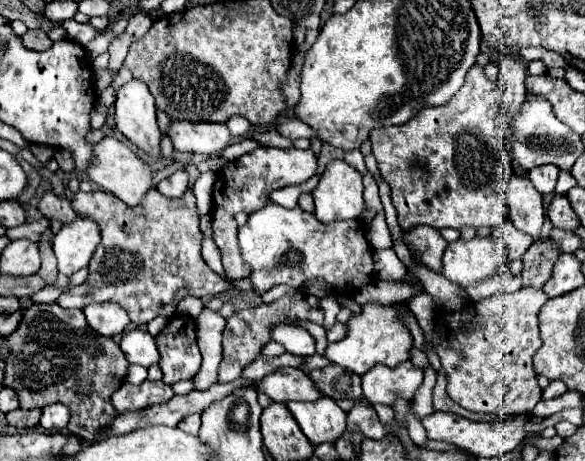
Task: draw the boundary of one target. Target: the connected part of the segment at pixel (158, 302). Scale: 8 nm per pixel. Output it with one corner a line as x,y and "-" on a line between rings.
95,190
89,194
77,192
71,206
79,216
91,218
99,224
101,244
97,246
97,250
93,252
93,258
89,262
89,268
91,268
89,278
81,286
73,286
73,288
65,290
57,298
59,306
83,308
91,302
111,300
111,302
121,304
129,312
133,324
143,326
149,320
153,320
155,316
173,316
179,300
183,300
187,294
203,298
203,296
217,296
221,292
227,292
234,288
229,280
223,280
221,276
217,276
205,264
205,260
201,256
203,234
199,230
199,212
197,212
197,200
195,200
193,190
187,190
179,198
167,198
167,196
159,194
159,190
149,190
145,194
143,202
133,208
125,206
125,202
121,202
119,198
115,198
113,194
103,192
103,190

